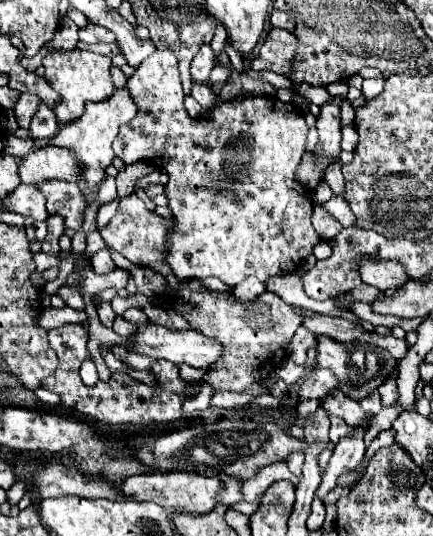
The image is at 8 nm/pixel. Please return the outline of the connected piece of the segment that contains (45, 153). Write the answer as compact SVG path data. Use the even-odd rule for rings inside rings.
M46 146L28 154L22 160L18 174L26 184L50 178L82 184L82 178L78 178L78 158L74 158L70 150L62 150L60 146Z

